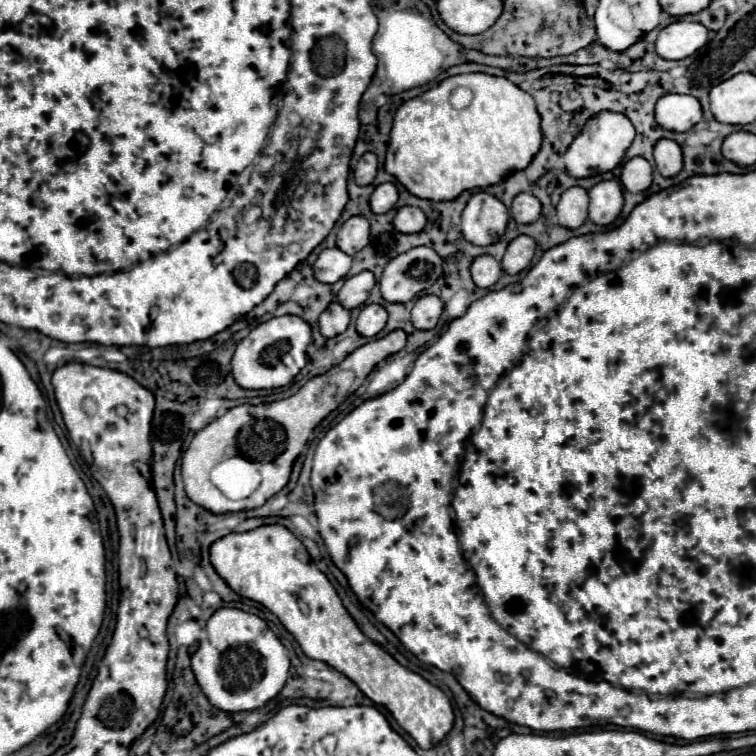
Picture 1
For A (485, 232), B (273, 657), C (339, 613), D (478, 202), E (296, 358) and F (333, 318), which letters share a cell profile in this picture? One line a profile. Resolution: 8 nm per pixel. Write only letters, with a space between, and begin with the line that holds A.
A D
B
C
E
F

